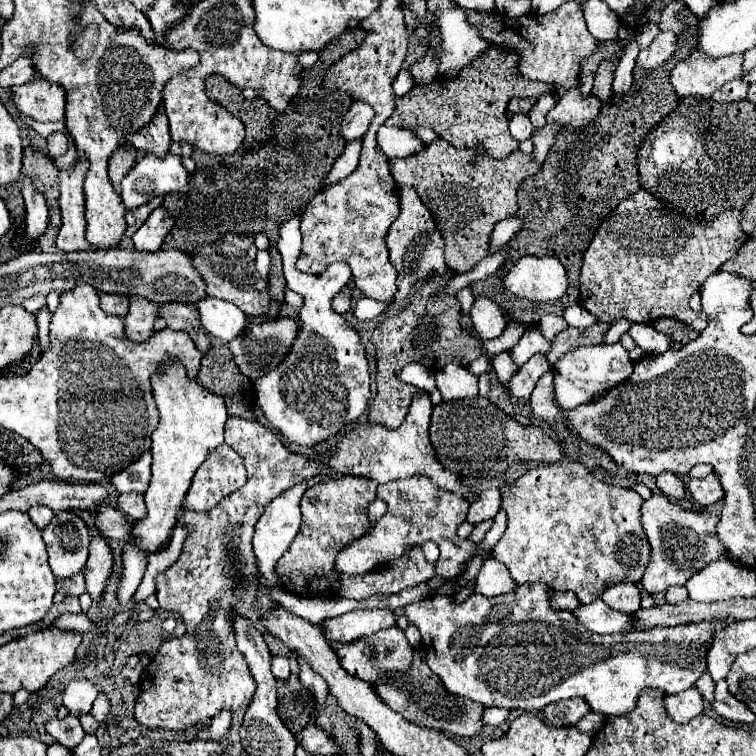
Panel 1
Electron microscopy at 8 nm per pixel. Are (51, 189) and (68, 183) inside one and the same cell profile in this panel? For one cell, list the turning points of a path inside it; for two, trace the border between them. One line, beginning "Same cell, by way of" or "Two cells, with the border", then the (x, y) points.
Two cells, with the border (60, 170), (58, 184), (62, 225), (56, 240), (60, 252)

